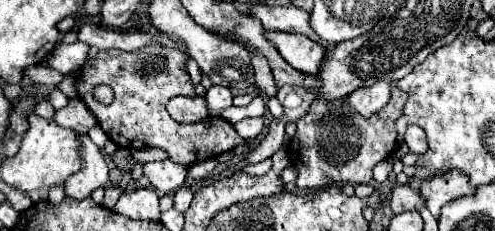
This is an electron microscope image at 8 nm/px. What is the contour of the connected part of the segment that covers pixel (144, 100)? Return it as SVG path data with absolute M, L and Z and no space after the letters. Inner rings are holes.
M147 45L135 53L125 53L121 49L109 49L109 51L99 51L97 57L93 59L93 65L87 67L83 65L81 69L81 75L79 75L79 95L83 99L83 103L91 109L91 113L97 117L97 123L101 125L101 129L107 133L107 137L117 143L117 147L121 149L129 149L129 151L135 151L135 149L143 149L143 147L161 147L163 151L167 151L169 159L177 165L183 165L183 167L189 167L189 165L195 165L195 163L201 163L201 161L207 161L211 157L217 157L219 153L225 153L225 151L231 151L235 149L237 145L243 145L245 139L237 135L235 127L226 121L222 117L210 118L210 123L207 121L197 121L195 125L179 125L173 117L169 117L165 105L171 97L175 95L189 95L189 97L195 97L195 87L189 79L189 73L187 73L187 55L177 51L177 49L171 49L171 47L163 47L163 45ZM97 85L109 85L113 89L113 103L109 105L103 105L99 103L95 97L93 97L93 89Z

